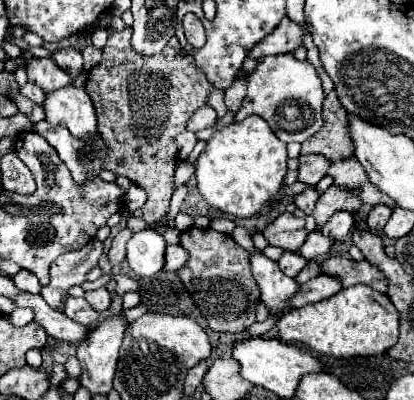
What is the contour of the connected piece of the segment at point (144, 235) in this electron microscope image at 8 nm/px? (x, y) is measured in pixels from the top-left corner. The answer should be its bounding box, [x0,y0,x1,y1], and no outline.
[127,228,165,278]

